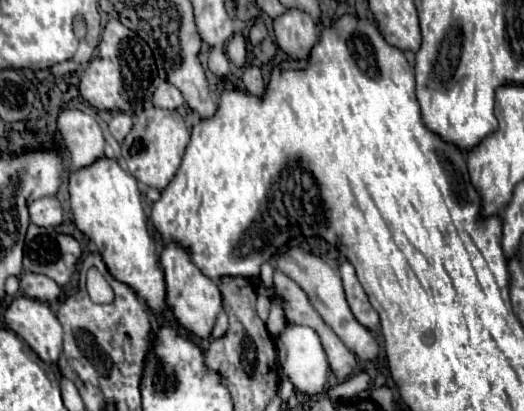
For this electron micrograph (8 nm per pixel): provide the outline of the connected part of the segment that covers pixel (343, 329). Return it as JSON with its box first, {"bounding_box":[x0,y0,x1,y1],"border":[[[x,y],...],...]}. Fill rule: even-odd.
{"bounding_box":[278,249,378,359],"border":[[[290,249],[290,251],[286,251],[286,253],[282,253],[278,257],[278,269],[284,271],[290,279],[294,279],[306,291],[306,295],[312,299],[314,309],[320,313],[324,323],[332,327],[332,331],[342,339],[342,343],[350,351],[354,351],[362,359],[374,359],[378,355],[378,345],[376,345],[372,333],[368,329],[364,329],[354,319],[354,315],[352,315],[352,311],[350,311],[348,303],[346,303],[346,297],[344,297],[342,281],[340,281],[340,277],[334,273],[334,269],[326,261],[322,261],[320,257],[302,253],[300,249]]]}

